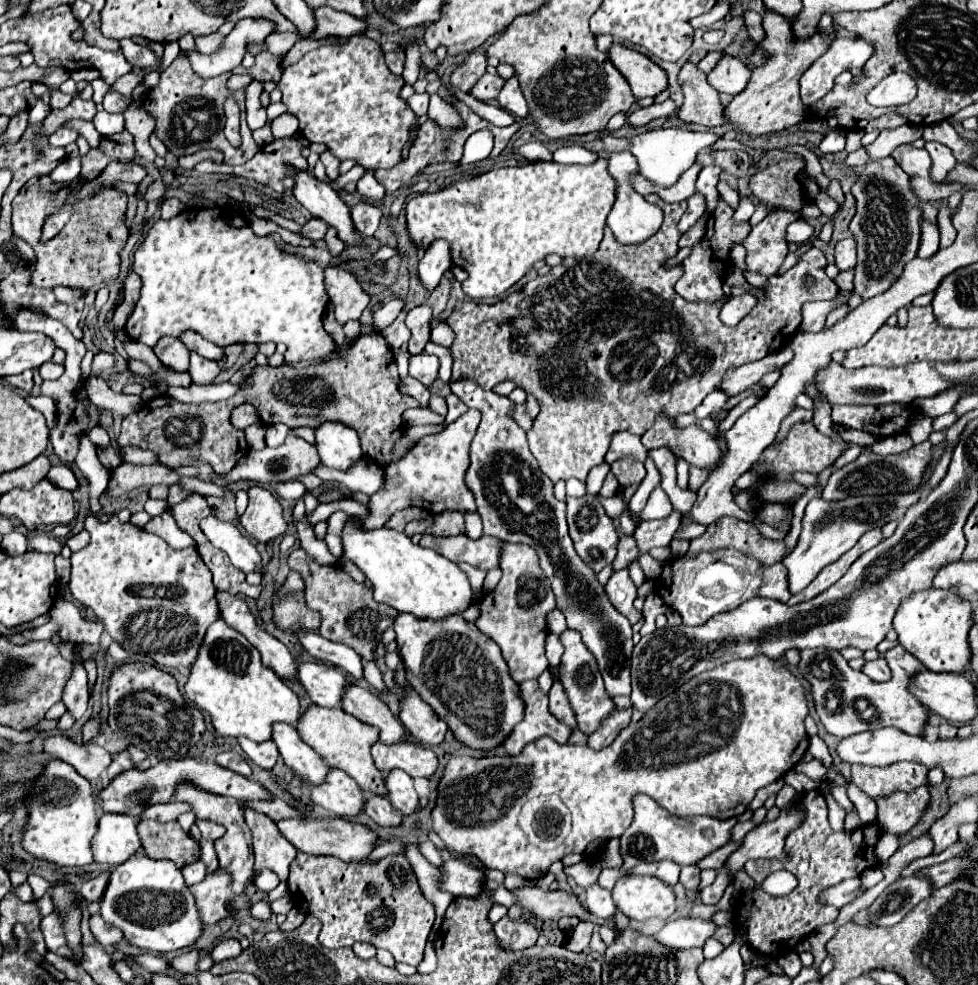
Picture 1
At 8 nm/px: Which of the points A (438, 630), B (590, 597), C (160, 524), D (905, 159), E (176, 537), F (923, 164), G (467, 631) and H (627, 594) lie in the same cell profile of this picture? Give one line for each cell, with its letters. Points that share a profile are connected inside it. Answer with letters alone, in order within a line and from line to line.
A G
B
C E
D F
H

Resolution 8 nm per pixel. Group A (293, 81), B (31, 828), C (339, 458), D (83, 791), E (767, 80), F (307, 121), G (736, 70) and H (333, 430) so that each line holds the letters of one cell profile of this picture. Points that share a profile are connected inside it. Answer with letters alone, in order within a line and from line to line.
A F
B D
C H
E
G

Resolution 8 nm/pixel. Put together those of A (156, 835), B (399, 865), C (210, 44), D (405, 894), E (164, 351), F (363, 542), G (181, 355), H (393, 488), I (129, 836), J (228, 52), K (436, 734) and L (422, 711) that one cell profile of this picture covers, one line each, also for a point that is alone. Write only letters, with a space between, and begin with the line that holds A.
A
B D
C
E G
F
H
I
J
K L

